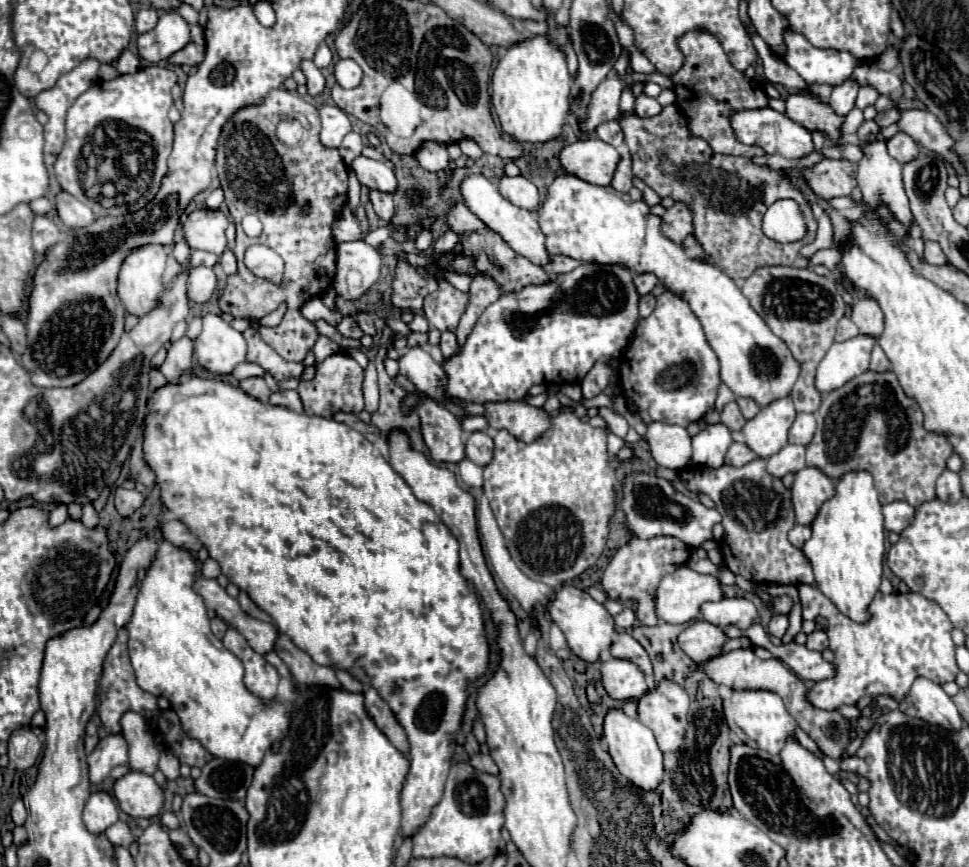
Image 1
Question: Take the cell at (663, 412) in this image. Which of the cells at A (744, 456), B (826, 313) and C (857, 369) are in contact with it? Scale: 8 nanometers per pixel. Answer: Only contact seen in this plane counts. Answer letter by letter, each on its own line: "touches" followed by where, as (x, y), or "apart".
A: apart
B: apart
C: apart

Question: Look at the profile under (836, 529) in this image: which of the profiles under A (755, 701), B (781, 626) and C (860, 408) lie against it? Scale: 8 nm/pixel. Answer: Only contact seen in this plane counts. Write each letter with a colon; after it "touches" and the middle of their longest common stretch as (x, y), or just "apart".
A: apart
B: apart
C: touches (872, 478)

